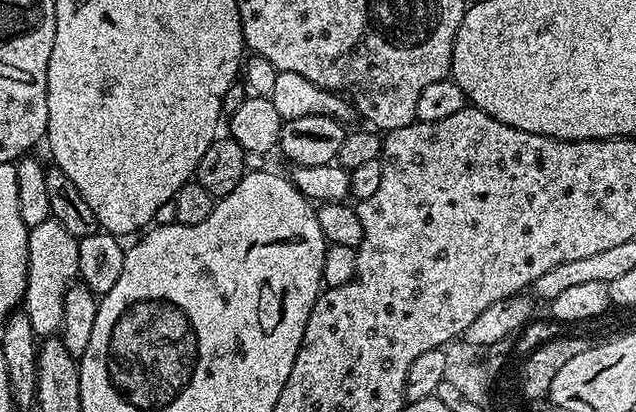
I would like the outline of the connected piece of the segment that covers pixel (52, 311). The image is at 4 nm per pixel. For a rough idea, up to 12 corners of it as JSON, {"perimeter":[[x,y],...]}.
{"perimeter":[[29,228],[23,309],[37,336],[60,328],[78,278],[77,236]]}

